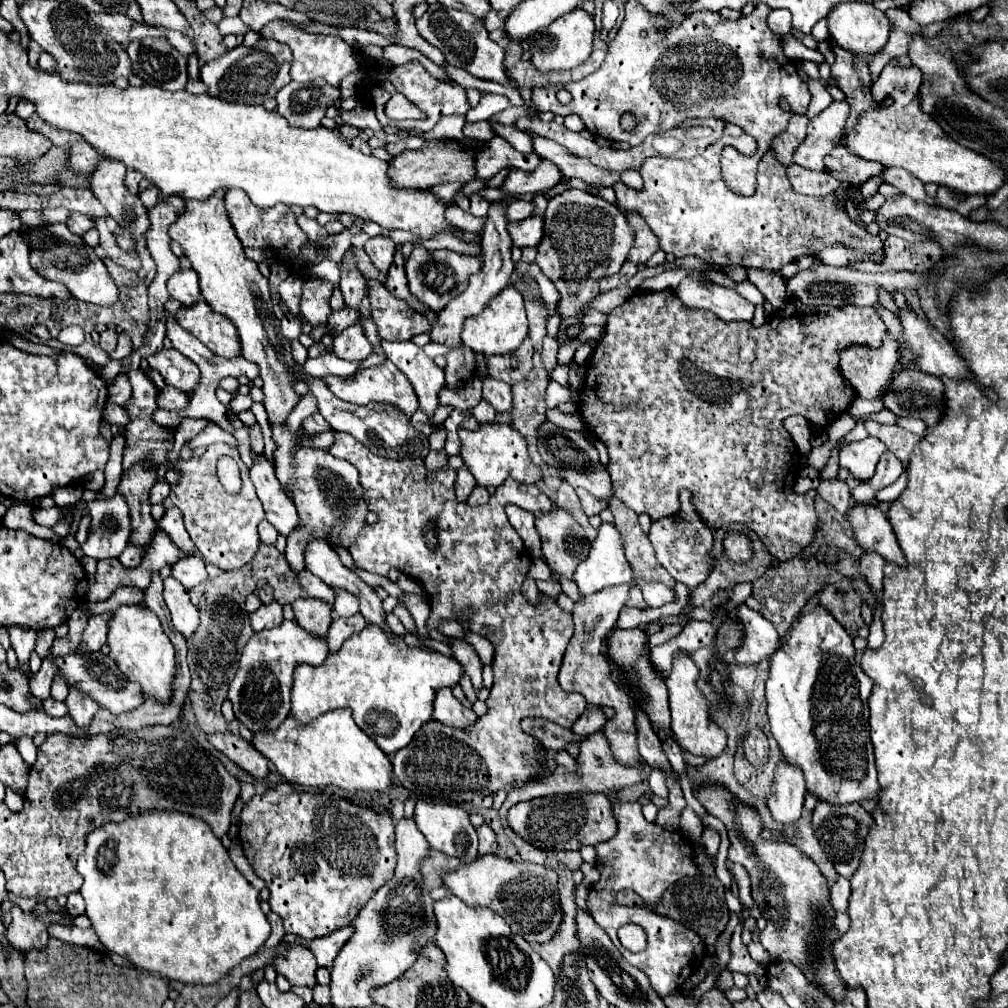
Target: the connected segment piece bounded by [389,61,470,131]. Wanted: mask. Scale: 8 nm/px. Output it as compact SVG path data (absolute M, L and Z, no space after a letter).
M410 61L394 66L389 77L396 91L400 91L414 105L418 105L418 109L422 109L426 113L426 119L420 119L420 121L402 121L402 127L418 127L422 131L430 131L440 121L440 117L444 117L444 115L456 115L456 113L464 115L470 109L470 105L466 103L464 89L460 85L448 85L448 83L442 83L442 81L434 79L430 73L426 73L426 69L422 69L422 65L418 61Z

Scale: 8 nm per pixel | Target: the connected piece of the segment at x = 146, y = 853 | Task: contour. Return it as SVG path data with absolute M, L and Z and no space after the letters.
M156 811L156 813L144 813L140 819L128 819L124 823L108 823L96 829L96 833L90 833L86 837L86 851L78 857L78 873L84 877L80 895L86 901L86 917L92 921L92 929L98 935L100 943L122 957L126 957L136 969L158 973L170 981L190 983L190 985L214 985L222 977L226 977L236 965L240 965L244 959L256 955L260 947L270 937L270 925L266 921L266 915L260 909L260 897L258 889L254 889L244 875L236 869L232 859L228 857L228 851L222 847L216 837L212 837L208 825L196 817L188 817L182 813L168 813L168 811Z

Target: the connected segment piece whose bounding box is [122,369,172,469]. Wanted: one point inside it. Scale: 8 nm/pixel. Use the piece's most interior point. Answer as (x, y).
(144, 439)

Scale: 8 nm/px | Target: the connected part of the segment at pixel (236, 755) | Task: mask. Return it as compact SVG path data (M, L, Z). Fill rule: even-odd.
M232 733L212 735L208 737L208 741L254 779L268 777L268 759L262 753L258 753L250 743L246 743L240 735L232 735Z

